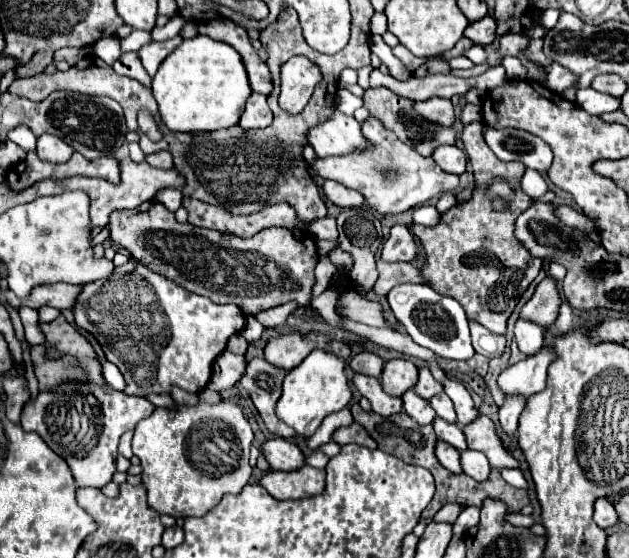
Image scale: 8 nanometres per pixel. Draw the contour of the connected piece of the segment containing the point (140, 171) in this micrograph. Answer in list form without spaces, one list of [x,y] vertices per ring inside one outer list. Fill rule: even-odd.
[[[129,155],[119,157],[121,161],[121,185],[111,185],[109,181],[103,179],[91,179],[91,177],[71,177],[65,181],[57,181],[61,187],[65,187],[67,191],[85,191],[89,195],[89,217],[91,217],[91,227],[105,227],[109,221],[109,213],[113,209],[135,209],[139,207],[143,201],[153,199],[153,195],[165,187],[175,187],[179,189],[183,183],[183,177],[177,177],[175,169],[169,171],[161,171],[151,167],[147,161],[143,163],[133,163],[129,159]]]

